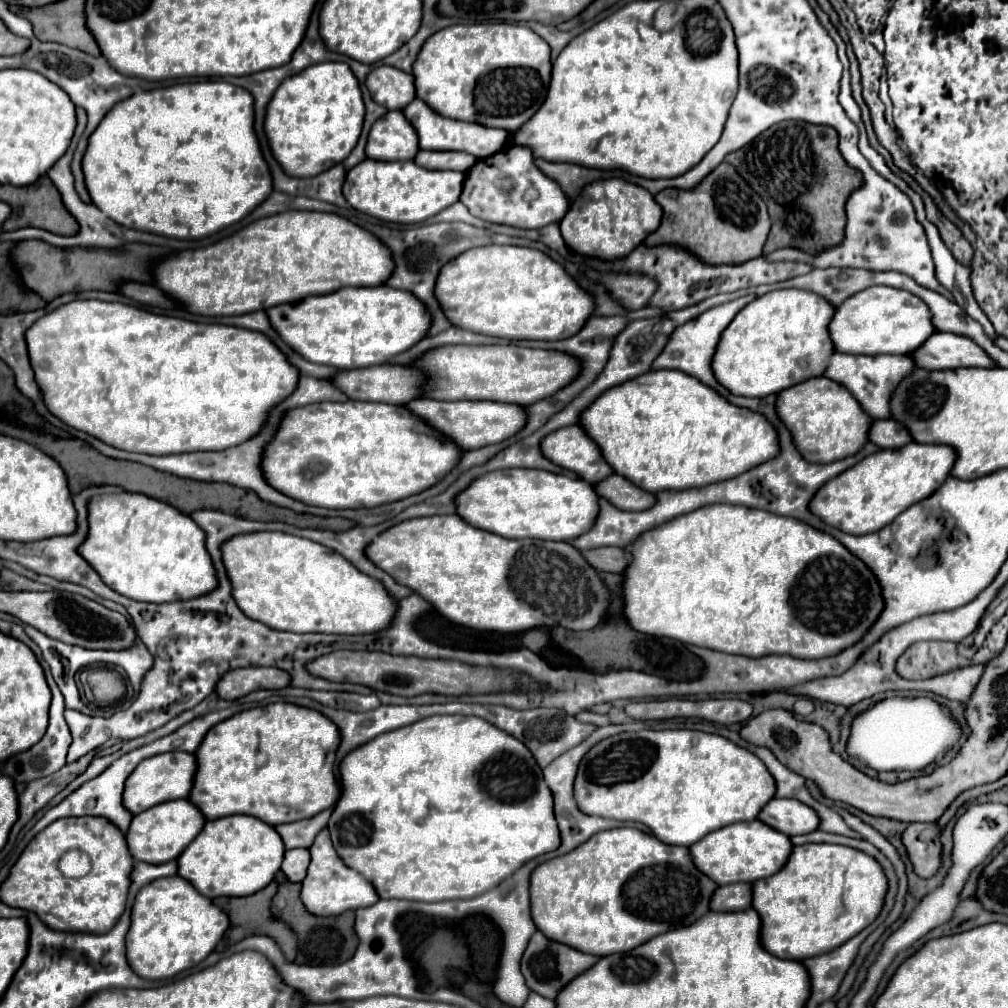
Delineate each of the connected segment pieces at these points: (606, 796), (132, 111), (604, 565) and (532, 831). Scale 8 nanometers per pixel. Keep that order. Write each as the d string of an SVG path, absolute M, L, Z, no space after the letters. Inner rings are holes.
M640 730L610 736L588 750L578 764L574 798L584 814L640 822L664 844L690 846L726 824L754 820L764 804L774 798L774 778L760 758L718 734L696 730Z
M186 82L186 84L174 84L166 88L154 88L154 90L142 90L126 98L126 102L118 102L106 118L98 124L98 128L88 138L88 148L82 158L82 172L86 190L92 198L92 202L114 222L122 226L130 226L134 230L166 236L166 238L178 238L178 240L200 240L206 236L212 236L236 222L240 222L244 216L248 216L256 206L260 206L272 192L272 176L268 172L268 164L262 158L258 138L254 134L254 98L248 90L228 84L228 82Z
M616 546L582 550L582 556L586 556L586 560L592 566L598 566L598 570L602 570L602 572L622 572L628 564L628 554Z
M430 716L410 726L402 726L402 730L380 734L378 738L374 738L374 742L366 742L366 746L358 746L358 750L352 750L340 762L338 770L340 770L342 794L336 808L332 810L332 816L326 828L330 832L332 846L336 854L342 858L342 862L348 868L356 870L358 874L362 874L366 880L370 880L380 898L402 898L402 900L420 900L420 902L474 898L492 890L502 880L512 876L526 860L536 858L538 854L556 850L560 846L558 824L554 822L552 794L544 782L542 770L536 764L534 756L520 740L516 740L514 736L502 732L500 728L488 724L478 716Z

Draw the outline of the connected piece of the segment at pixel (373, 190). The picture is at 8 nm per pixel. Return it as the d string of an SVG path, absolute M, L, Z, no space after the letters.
M364 160L348 172L344 182L344 196L352 208L378 220L396 224L418 224L442 212L444 208L452 206L460 198L462 186L464 186L462 172L426 170L416 166L412 160L406 162Z

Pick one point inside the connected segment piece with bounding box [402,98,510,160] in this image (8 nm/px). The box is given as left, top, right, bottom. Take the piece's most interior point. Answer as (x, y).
(435, 132)

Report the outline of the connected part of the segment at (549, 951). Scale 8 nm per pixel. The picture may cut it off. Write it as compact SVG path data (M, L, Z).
M534 932L530 942L528 942L528 948L522 956L522 974L526 978L526 986L534 992L538 992L540 996L544 998L550 998L554 1000L558 996L558 992L572 980L576 978L580 972L588 970L590 966L594 966L598 962L596 956L590 956L590 954L584 954L584 952L578 952L574 948L568 948L560 942L552 942L548 940L542 932Z

